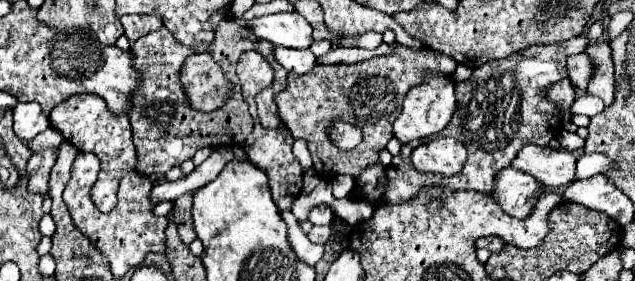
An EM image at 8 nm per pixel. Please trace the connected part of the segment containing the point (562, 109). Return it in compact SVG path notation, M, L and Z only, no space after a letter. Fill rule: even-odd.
M565 78L559 81L559 83L553 83L553 85L549 87L549 91L547 91L547 97L549 97L549 101L555 103L555 109L557 109L557 113L559 113L559 119L561 119L563 123L567 123L567 121L571 119L571 105L573 105L573 101L577 99L571 81Z

